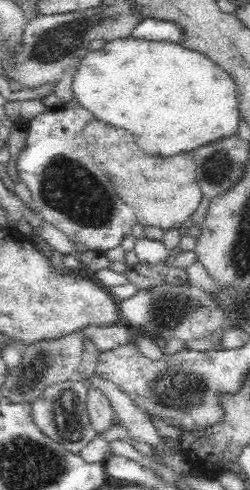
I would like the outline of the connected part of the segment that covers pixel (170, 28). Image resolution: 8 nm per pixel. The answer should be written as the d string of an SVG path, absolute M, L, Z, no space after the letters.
M144 18L134 28L132 37L150 41L165 41L184 45L186 35L180 29L180 25L170 22L170 20L160 20L156 18Z

